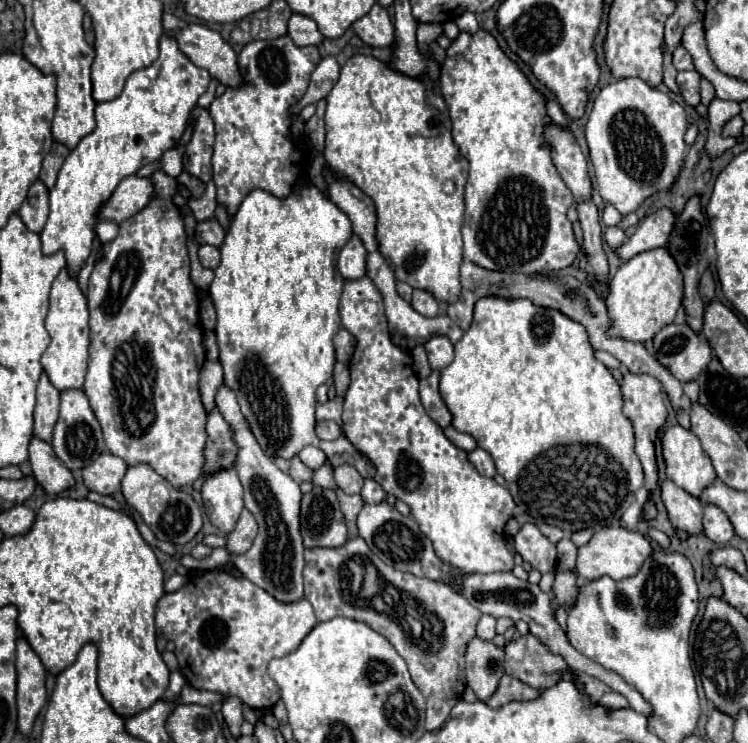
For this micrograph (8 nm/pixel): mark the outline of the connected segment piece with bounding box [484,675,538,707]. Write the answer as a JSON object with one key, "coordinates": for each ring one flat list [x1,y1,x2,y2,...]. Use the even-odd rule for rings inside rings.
{"coordinates":[[504,675,498,683,498,689,494,691,492,697,488,697,484,703,488,707,500,707,512,699,534,699,538,695,538,689,522,683,520,679,512,675]]}

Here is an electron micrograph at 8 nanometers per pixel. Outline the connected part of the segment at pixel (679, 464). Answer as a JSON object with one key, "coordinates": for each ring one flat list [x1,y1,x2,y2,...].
{"coordinates":[[668,427,662,433,662,457,666,463,666,477,690,495,700,495,700,491,716,479,714,467,708,453,702,449,700,439,680,427]]}

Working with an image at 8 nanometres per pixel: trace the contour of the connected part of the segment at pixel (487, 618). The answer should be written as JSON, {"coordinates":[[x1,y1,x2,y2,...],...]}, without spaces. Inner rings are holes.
{"coordinates":[[482,615,482,619,478,621,476,635,478,635,480,639,486,639,486,641,494,639,494,635,496,635,496,617,492,617,492,615]]}

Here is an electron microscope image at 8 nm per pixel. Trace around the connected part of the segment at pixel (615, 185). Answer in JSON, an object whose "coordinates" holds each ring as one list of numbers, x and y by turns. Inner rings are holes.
{"coordinates":[[638,77,600,89,586,123,586,139,602,199,628,215,652,193,668,191,682,169,686,129,684,107]]}

